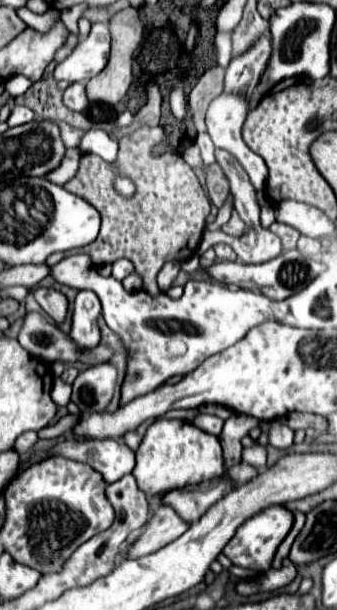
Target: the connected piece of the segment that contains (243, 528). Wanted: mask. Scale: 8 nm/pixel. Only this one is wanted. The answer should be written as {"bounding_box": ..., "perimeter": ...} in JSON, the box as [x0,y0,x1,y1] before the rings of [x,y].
{"bounding_box":[223,506,293,574],"perimeter":[[[285,506],[263,508],[261,512],[257,512],[253,518],[249,518],[247,522],[243,522],[237,528],[235,538],[231,538],[231,542],[227,542],[227,546],[223,548],[223,554],[231,560],[231,564],[255,570],[257,574],[263,574],[263,572],[267,572],[271,568],[273,556],[275,556],[279,544],[289,534],[291,526],[293,526],[293,512],[287,510]]]}

